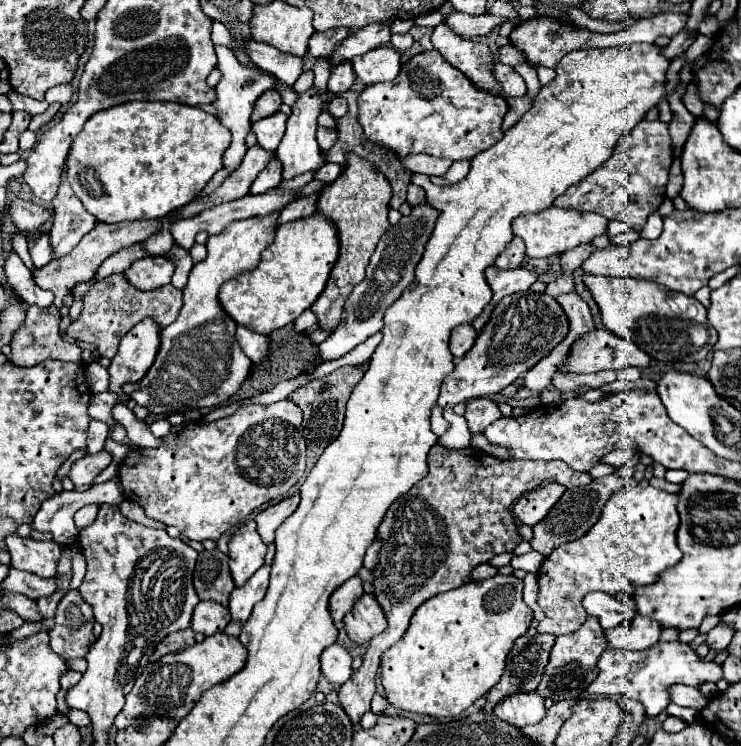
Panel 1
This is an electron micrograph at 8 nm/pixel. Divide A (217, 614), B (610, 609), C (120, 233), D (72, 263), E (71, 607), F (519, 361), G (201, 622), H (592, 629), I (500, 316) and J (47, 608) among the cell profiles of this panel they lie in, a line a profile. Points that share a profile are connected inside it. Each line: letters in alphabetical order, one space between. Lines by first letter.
A G
B
C D
E
F I
H
J

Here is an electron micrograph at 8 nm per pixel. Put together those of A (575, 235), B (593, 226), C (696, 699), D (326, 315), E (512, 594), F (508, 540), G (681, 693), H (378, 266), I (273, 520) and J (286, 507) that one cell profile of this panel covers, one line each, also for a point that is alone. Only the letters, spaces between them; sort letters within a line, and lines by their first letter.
A B
C G
D
E
F
H
I J

